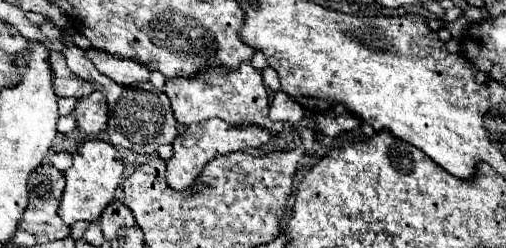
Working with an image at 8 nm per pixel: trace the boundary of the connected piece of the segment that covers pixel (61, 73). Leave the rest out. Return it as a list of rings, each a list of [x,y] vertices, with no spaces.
[[[49,51],[49,67],[55,75],[53,79],[53,91],[57,97],[75,97],[75,99],[83,99],[87,95],[93,93],[93,85],[83,81],[83,79],[77,79],[65,59],[63,59],[63,53],[57,53],[57,51]]]

